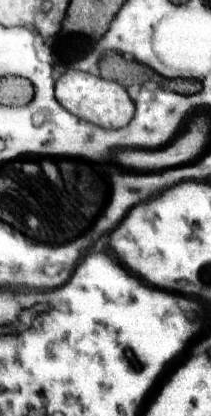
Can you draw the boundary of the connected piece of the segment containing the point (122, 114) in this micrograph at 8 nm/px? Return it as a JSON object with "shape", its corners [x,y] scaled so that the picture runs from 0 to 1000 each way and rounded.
{"shape":[[[313,171],[275,195],[265,195],[265,238],[275,248],[322,262],[332,272],[351,272],[360,281],[427,291],[483,310],[569,310],[588,300],[616,296],[626,276],[635,276],[635,248],[607,233],[597,214],[569,200],[540,195],[502,195],[483,185],[445,185],[427,175],[398,171]]]}

